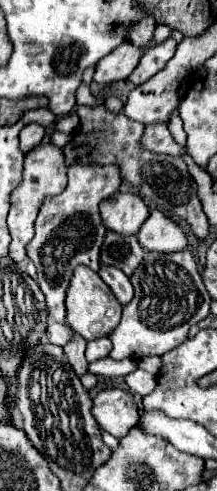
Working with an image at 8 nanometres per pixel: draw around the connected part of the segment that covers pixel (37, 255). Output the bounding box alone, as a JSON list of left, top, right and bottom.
[27,164,121,324]

